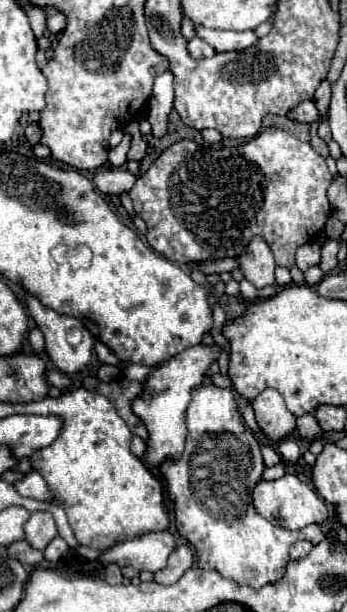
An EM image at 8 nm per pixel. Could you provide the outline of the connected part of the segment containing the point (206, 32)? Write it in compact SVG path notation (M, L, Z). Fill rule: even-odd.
M196 26L196 36L208 42L216 52L226 50L244 50L250 48L258 36L252 30L246 32L234 32L234 30L210 30L204 26Z

